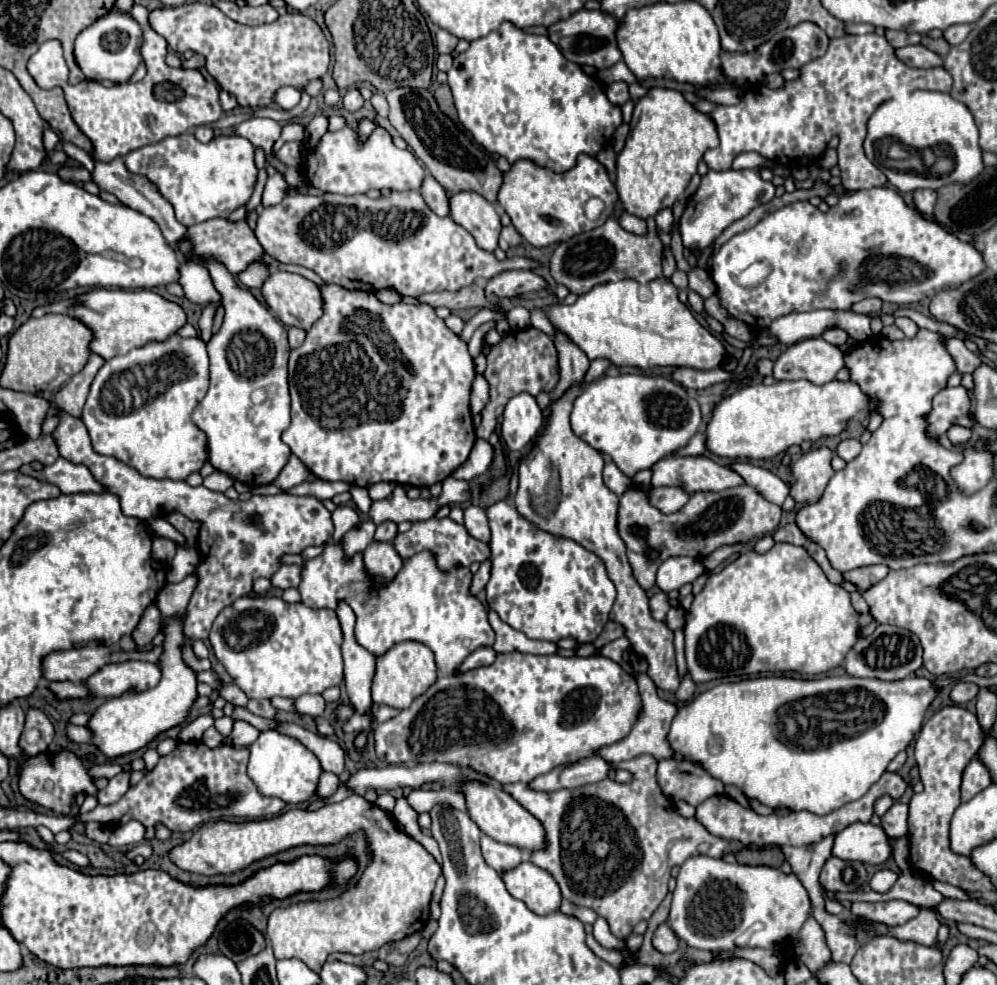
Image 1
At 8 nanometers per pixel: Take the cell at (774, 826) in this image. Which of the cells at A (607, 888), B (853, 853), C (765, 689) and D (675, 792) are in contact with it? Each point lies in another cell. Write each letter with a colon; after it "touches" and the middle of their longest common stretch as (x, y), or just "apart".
A: touches (717, 835)
B: touches (851, 823)
C: touches (842, 805)
D: touches (709, 797)

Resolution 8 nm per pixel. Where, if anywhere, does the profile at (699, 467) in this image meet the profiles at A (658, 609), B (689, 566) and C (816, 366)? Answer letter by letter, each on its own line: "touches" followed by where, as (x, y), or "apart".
A: apart
B: apart
C: apart

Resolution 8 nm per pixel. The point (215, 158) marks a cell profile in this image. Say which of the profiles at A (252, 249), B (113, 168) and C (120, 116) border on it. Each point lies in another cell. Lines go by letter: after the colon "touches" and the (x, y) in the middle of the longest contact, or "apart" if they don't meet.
A: touches (208, 219)
B: touches (158, 191)
C: touches (158, 141)

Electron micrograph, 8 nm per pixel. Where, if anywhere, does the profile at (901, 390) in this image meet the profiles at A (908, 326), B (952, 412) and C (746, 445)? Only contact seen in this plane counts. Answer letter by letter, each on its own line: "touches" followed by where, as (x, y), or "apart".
A: touches (913, 336)
B: touches (933, 398)
C: touches (861, 388)

